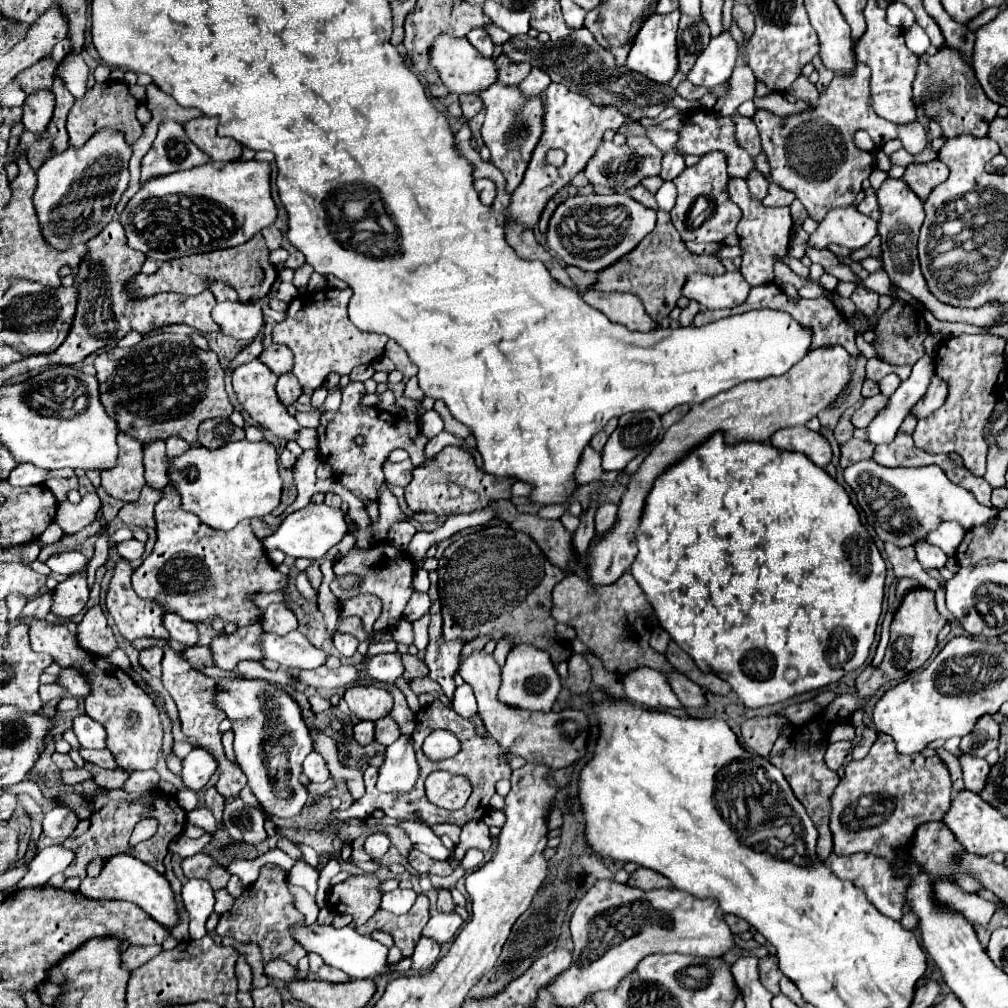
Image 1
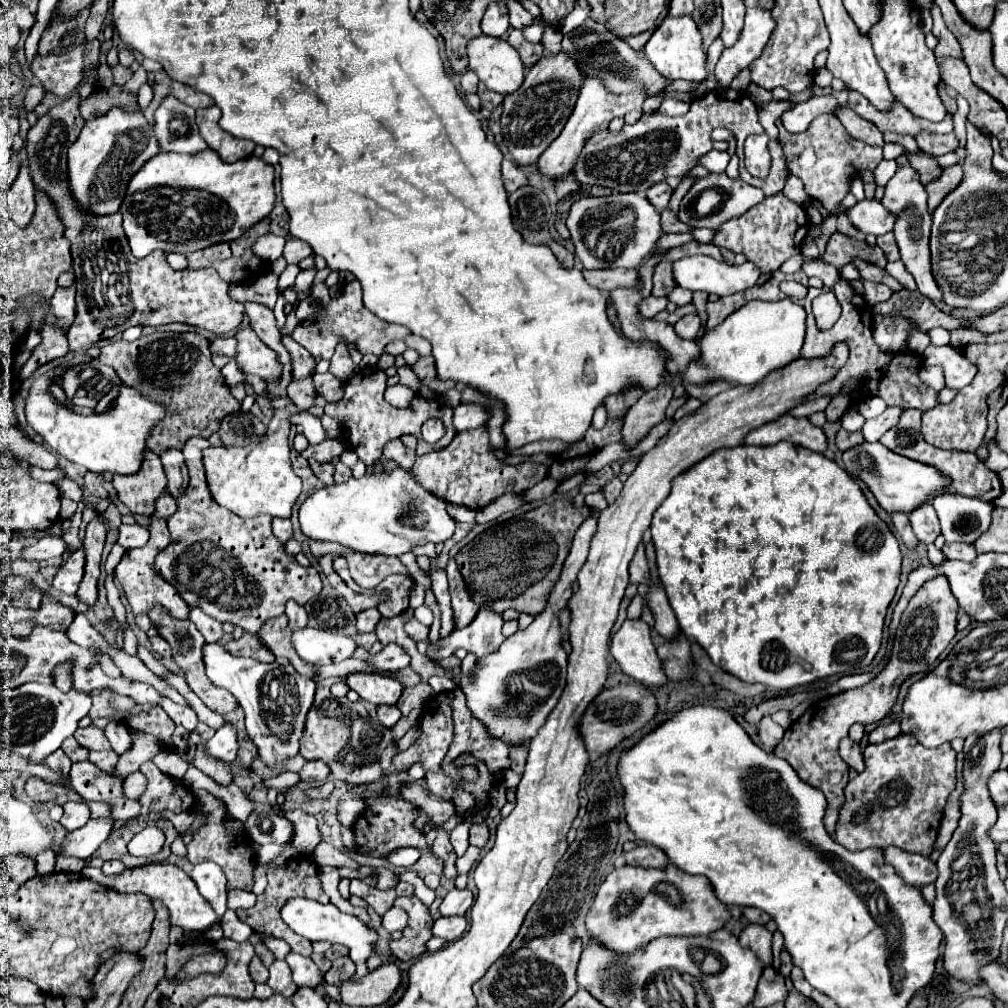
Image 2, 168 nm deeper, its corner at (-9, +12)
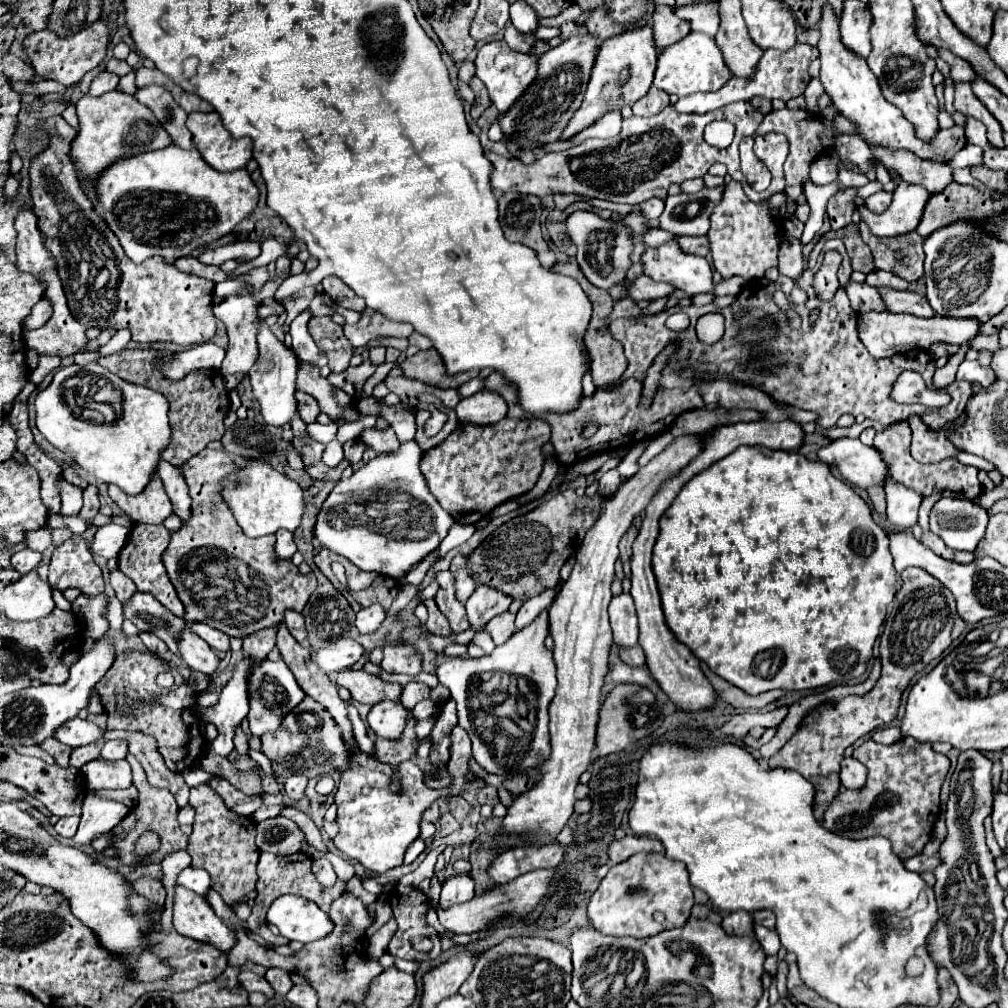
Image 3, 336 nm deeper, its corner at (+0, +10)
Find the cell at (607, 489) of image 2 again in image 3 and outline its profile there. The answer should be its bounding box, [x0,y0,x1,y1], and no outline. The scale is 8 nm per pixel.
[600,468,622,496]

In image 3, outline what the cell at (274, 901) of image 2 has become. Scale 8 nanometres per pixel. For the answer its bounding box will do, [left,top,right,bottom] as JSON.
[248,852,348,944]

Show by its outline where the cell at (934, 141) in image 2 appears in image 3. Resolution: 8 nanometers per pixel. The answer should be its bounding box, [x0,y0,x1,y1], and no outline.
[818,4,966,162]

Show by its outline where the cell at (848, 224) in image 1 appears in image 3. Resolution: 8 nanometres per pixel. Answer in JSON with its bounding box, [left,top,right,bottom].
[860,182,932,236]

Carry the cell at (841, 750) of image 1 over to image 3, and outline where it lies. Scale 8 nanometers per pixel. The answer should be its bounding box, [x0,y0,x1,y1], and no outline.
[840,758,868,790]

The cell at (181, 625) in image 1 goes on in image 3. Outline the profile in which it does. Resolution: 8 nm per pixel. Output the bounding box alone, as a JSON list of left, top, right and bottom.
[190,622,230,652]

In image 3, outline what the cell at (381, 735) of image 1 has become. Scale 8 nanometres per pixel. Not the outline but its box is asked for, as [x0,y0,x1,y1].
[402,682,430,710]

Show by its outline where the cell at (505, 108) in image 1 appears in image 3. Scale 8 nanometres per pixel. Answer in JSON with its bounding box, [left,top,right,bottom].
[500,34,600,150]

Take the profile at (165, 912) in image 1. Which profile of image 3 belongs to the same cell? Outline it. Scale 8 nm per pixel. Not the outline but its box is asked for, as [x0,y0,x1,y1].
[174,886,238,952]

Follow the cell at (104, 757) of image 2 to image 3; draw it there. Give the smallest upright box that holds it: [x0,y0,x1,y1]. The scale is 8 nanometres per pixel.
[70,740,104,768]

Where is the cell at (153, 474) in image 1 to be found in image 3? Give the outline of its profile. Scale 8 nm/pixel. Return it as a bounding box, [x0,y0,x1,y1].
[158,462,190,524]

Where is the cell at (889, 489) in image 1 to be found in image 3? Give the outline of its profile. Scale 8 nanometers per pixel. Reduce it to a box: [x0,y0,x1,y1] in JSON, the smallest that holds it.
[818,438,888,488]

